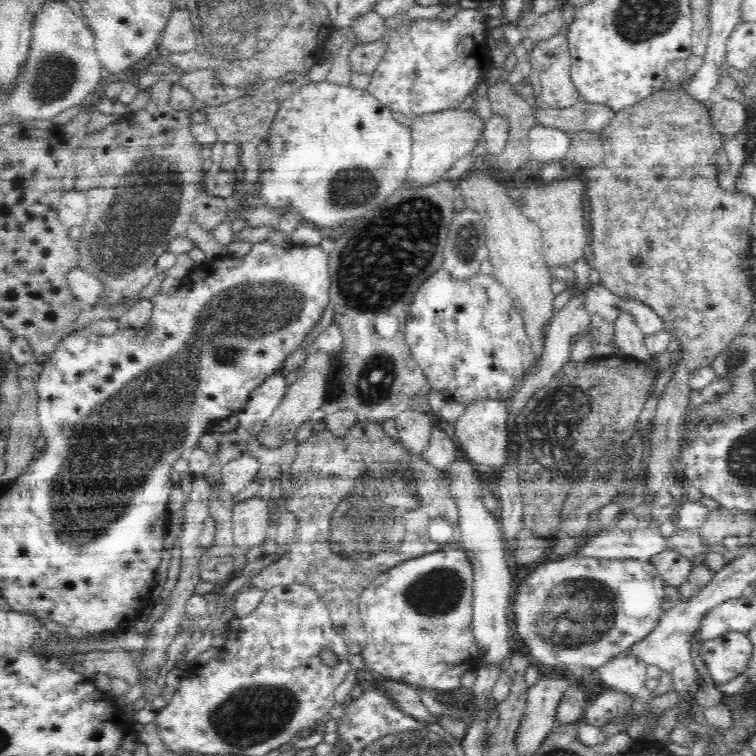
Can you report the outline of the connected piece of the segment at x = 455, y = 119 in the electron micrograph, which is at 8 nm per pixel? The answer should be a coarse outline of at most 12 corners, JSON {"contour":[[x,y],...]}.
{"contour":[[475,108],[409,122],[412,152],[404,186],[447,180],[478,146],[485,124]]}

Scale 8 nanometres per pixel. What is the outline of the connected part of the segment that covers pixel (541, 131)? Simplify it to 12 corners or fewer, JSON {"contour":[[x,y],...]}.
{"contour":[[548,126],[529,131],[533,165],[570,156],[572,135]]}

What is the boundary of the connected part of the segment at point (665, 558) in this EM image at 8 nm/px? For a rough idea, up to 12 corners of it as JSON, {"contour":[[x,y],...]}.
{"contour":[[675,549],[649,560],[665,585],[680,587],[692,562]]}

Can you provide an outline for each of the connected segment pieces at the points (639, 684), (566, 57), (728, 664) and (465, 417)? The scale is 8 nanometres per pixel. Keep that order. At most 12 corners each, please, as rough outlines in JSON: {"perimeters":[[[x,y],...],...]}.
{"perimeters":[[[614,655],[596,673],[599,684],[646,694],[647,665],[634,655]],[[565,33],[528,52],[544,107],[578,103]],[[746,632],[704,641],[699,655],[715,684],[743,675],[752,659]],[[508,400],[466,404],[449,429],[482,469],[505,466]]]}

